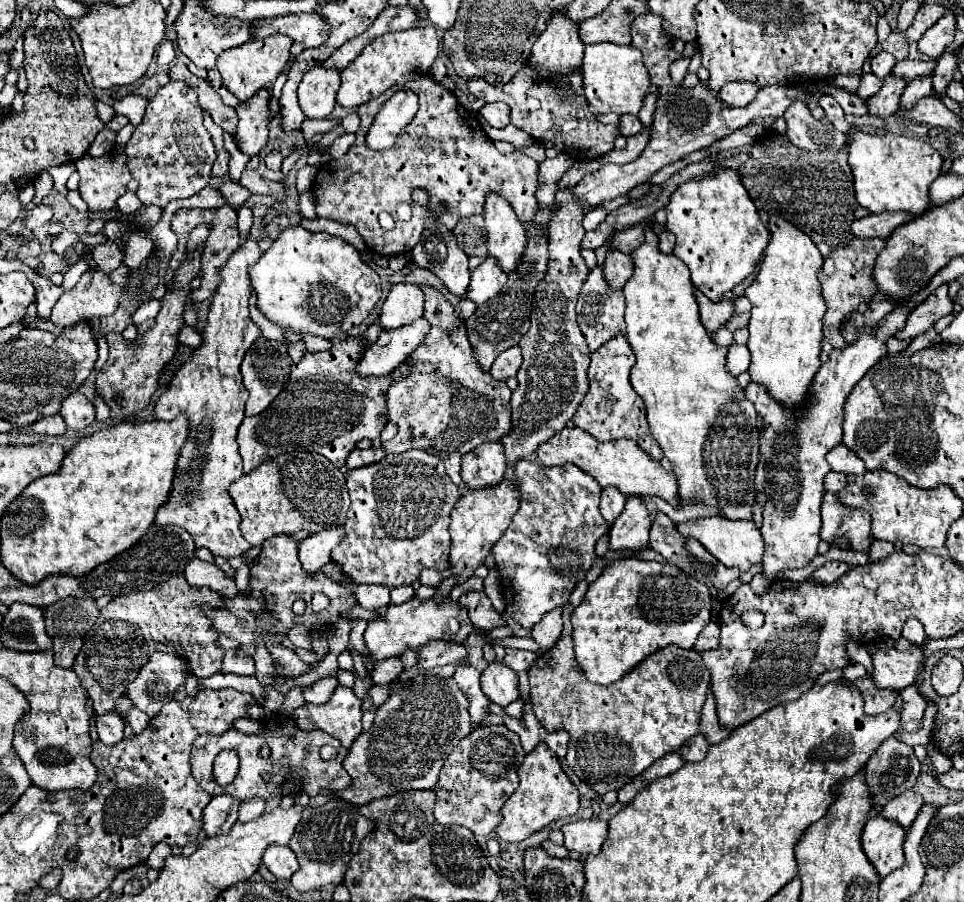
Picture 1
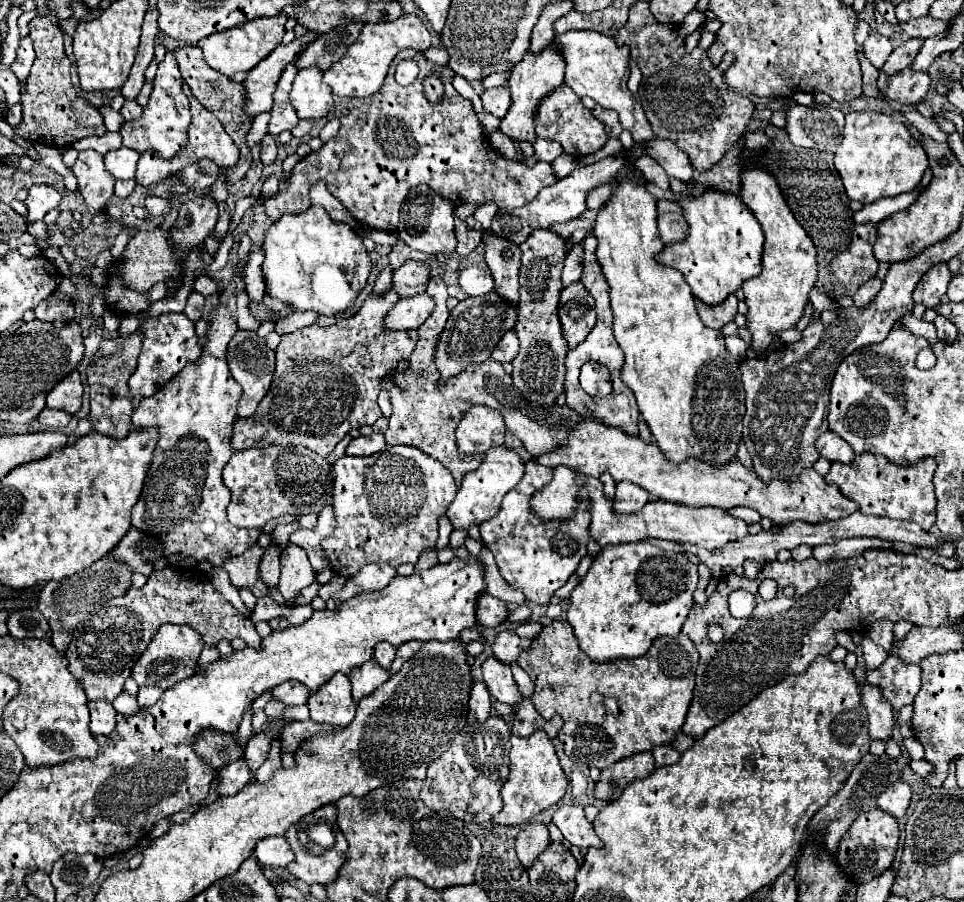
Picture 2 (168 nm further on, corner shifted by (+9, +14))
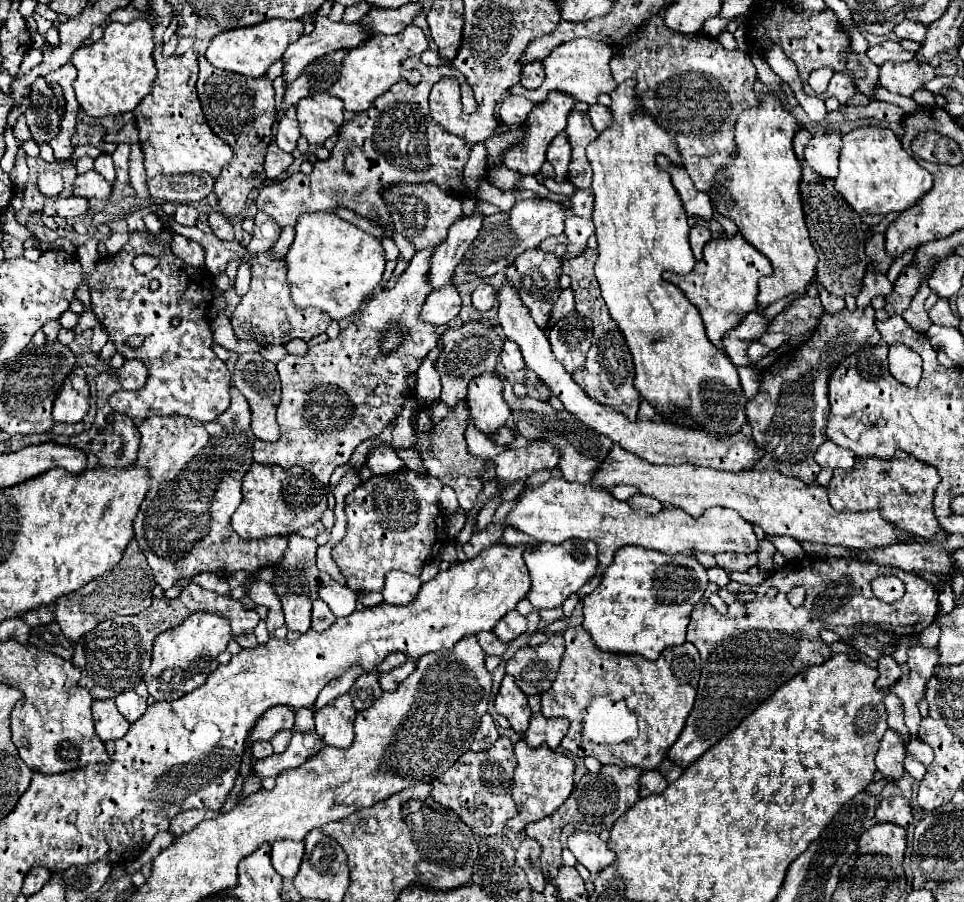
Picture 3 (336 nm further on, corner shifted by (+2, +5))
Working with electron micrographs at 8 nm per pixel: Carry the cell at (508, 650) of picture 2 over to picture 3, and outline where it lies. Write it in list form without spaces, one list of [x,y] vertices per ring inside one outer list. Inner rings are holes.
[[[554,635],[536,647],[522,647],[506,663],[506,673],[514,677],[524,695],[540,695],[548,691],[556,679],[564,655],[564,637]]]

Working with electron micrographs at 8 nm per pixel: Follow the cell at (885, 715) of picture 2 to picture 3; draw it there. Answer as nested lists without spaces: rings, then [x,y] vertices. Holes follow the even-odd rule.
[[[888,729],[884,739],[880,741],[880,747],[876,753],[876,769],[882,773],[882,777],[888,783],[898,783],[904,775],[902,753],[904,753],[904,749],[902,749],[900,737],[892,729]]]

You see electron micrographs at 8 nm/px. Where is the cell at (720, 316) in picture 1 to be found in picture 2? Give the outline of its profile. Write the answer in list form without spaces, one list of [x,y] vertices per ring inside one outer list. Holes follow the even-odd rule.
[[[731,294],[727,296],[727,300],[723,300],[721,304],[715,304],[715,306],[709,306],[709,304],[701,304],[701,300],[695,300],[695,306],[697,306],[697,312],[701,316],[701,322],[709,328],[721,328],[723,324],[731,322],[733,316],[737,314],[737,296]]]

